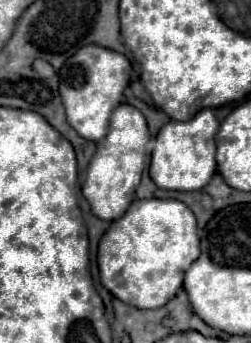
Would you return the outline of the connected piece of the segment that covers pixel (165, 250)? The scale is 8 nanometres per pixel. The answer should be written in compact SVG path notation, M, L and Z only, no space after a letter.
M134 200L126 214L112 222L98 244L102 284L122 302L136 308L160 308L176 296L184 272L200 256L196 218L178 200Z

